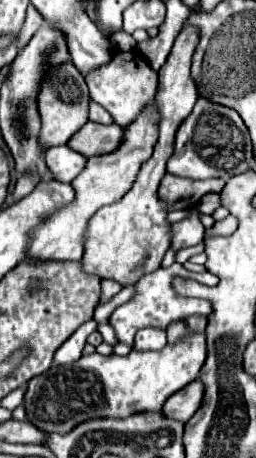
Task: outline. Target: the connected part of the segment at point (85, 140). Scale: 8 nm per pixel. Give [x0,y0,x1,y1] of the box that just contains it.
[68,122,122,156]

